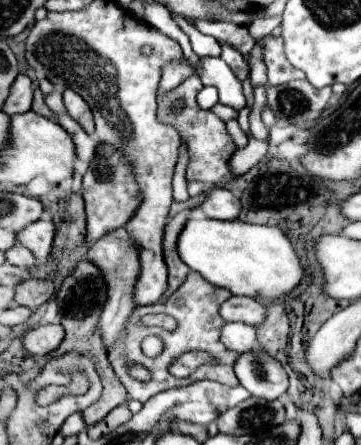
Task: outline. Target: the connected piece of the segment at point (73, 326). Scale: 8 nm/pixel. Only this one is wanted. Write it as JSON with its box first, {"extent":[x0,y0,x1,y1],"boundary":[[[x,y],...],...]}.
{"extent":[36,258,128,424],"boundary":[[[82,258],[76,264],[74,272],[64,278],[64,282],[62,282],[58,294],[56,294],[56,304],[60,306],[60,314],[62,314],[62,322],[60,324],[62,324],[66,336],[64,336],[62,344],[52,354],[36,358],[36,364],[42,364],[42,366],[48,362],[50,356],[62,356],[68,350],[76,350],[76,352],[92,358],[92,362],[94,362],[94,366],[96,366],[96,370],[100,374],[104,390],[102,390],[100,400],[82,412],[86,424],[94,424],[94,422],[102,420],[110,410],[114,410],[116,406],[120,406],[120,404],[124,404],[128,400],[126,388],[120,384],[120,380],[112,372],[112,366],[110,366],[110,362],[106,358],[106,348],[104,348],[104,342],[102,342],[102,336],[100,336],[100,330],[98,330],[98,318],[100,318],[100,312],[104,308],[106,298],[108,298],[108,286],[104,282],[102,272],[98,270],[98,266],[94,266],[92,262]]]}

